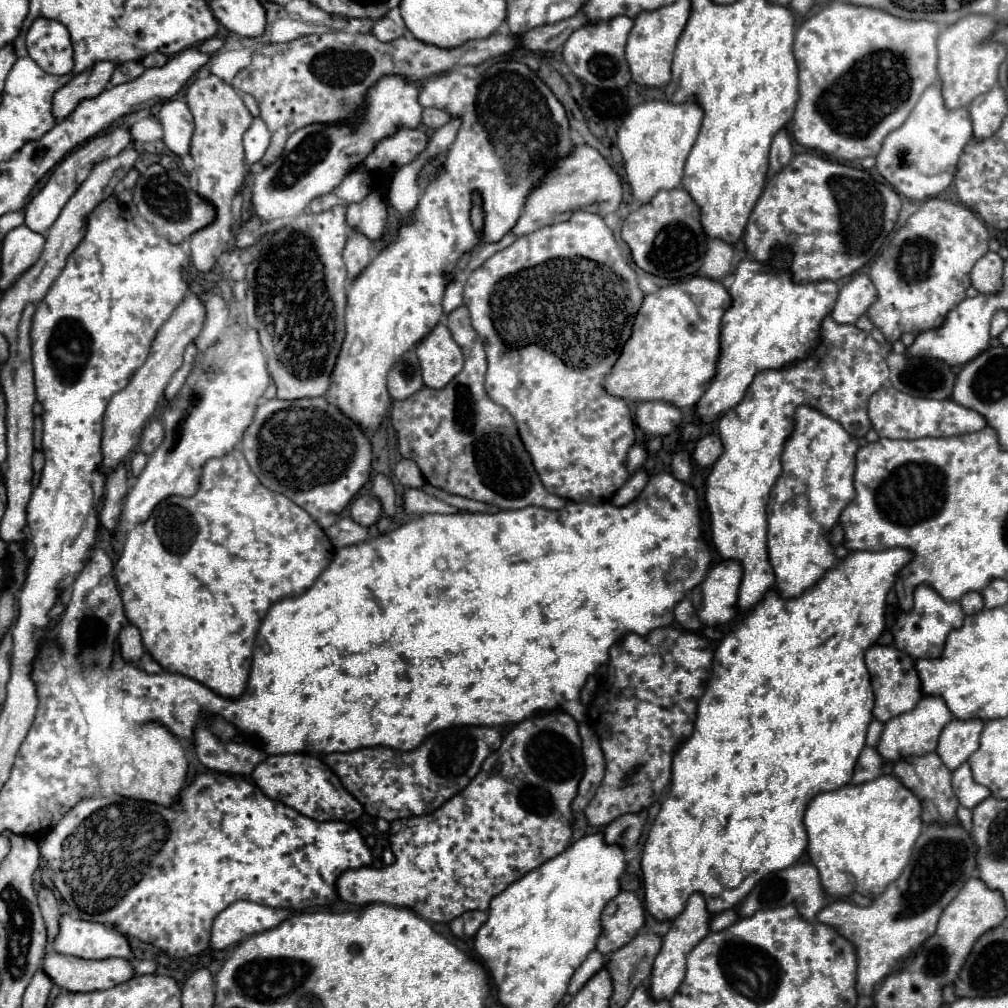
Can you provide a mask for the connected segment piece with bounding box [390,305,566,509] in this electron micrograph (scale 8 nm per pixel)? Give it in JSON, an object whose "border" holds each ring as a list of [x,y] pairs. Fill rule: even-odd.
{"border":[[[462,305],[454,309],[452,313],[448,313],[446,325],[452,337],[460,343],[460,349],[464,353],[464,369],[440,391],[422,387],[422,391],[414,393],[410,399],[392,403],[390,417],[392,417],[392,427],[398,433],[398,445],[400,445],[402,457],[416,461],[424,479],[432,487],[438,487],[450,495],[460,495],[466,499],[490,503],[500,509],[522,509],[528,505],[536,505],[544,509],[562,509],[566,501],[558,495],[548,493],[542,481],[538,479],[538,473],[530,461],[530,455],[518,435],[514,417],[502,405],[494,403],[484,391],[484,373],[486,373],[484,343],[470,323],[468,309]]]}

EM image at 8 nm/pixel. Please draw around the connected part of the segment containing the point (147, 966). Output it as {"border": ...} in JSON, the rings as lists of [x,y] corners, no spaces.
{"border":[[[134,959],[132,967],[134,967],[134,975],[136,975],[136,977],[140,977],[140,975],[154,973],[154,969],[156,969],[156,963],[154,963],[154,961],[142,961],[142,959]]]}

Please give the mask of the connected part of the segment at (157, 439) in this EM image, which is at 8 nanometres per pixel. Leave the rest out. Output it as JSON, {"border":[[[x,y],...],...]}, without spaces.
{"border":[[[152,419],[148,421],[148,425],[144,427],[142,431],[142,437],[140,437],[140,451],[150,455],[154,451],[154,447],[158,447],[158,443],[162,443],[162,423],[158,419]]]}

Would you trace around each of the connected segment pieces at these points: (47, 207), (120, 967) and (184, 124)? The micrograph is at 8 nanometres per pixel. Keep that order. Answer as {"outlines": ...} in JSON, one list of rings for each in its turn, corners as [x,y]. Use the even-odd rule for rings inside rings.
{"outlines":[[[[120,127],[120,129],[112,131],[112,133],[104,133],[104,135],[98,135],[98,137],[90,139],[86,145],[82,145],[82,147],[78,147],[74,153],[70,153],[70,155],[54,169],[54,173],[50,175],[48,183],[46,183],[46,185],[30,199],[30,203],[24,207],[24,215],[26,215],[24,225],[26,225],[28,229],[36,231],[36,233],[48,231],[50,225],[58,219],[58,215],[60,215],[60,211],[64,209],[64,205],[68,203],[68,199],[70,199],[70,197],[74,195],[74,191],[82,185],[82,181],[88,177],[88,173],[92,171],[92,167],[94,167],[96,163],[108,159],[108,157],[118,155],[118,153],[124,151],[130,143],[132,143],[132,137],[130,137],[128,129],[126,129],[126,127]]],[[[48,951],[42,959],[42,971],[64,991],[88,993],[116,987],[132,977],[130,961],[102,959],[86,961],[80,957]]],[[[170,99],[162,105],[158,115],[164,127],[164,143],[178,157],[190,151],[190,137],[194,131],[194,121],[188,105],[180,99]]]]}

